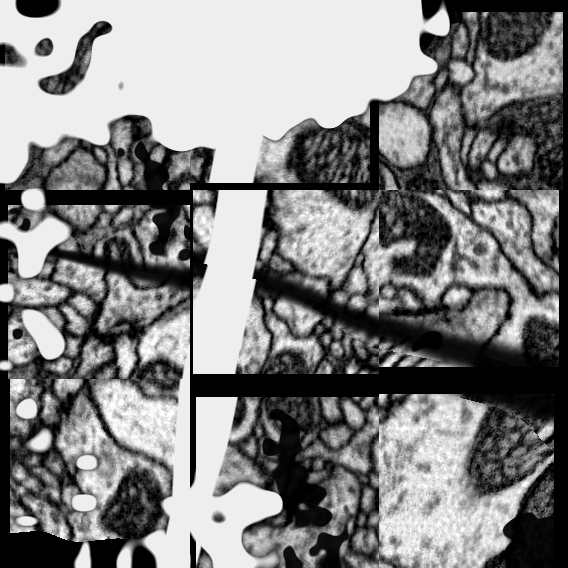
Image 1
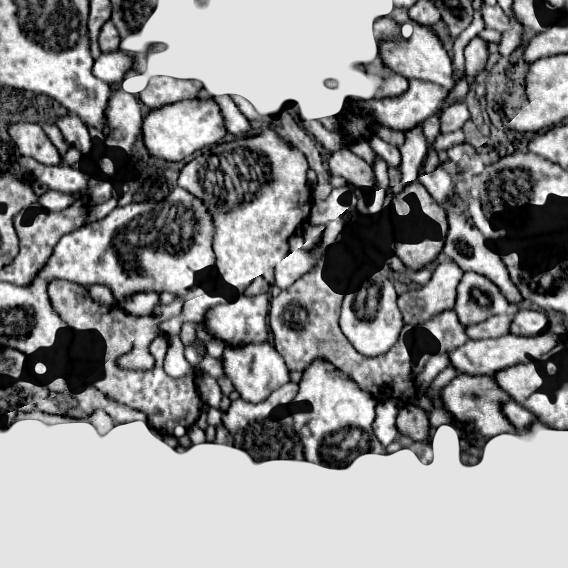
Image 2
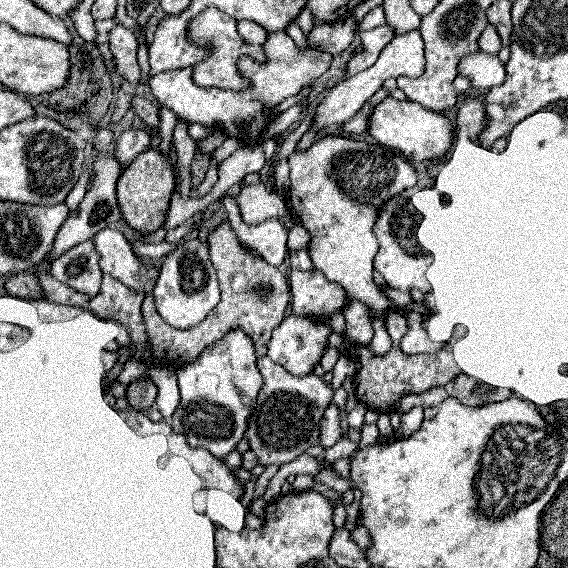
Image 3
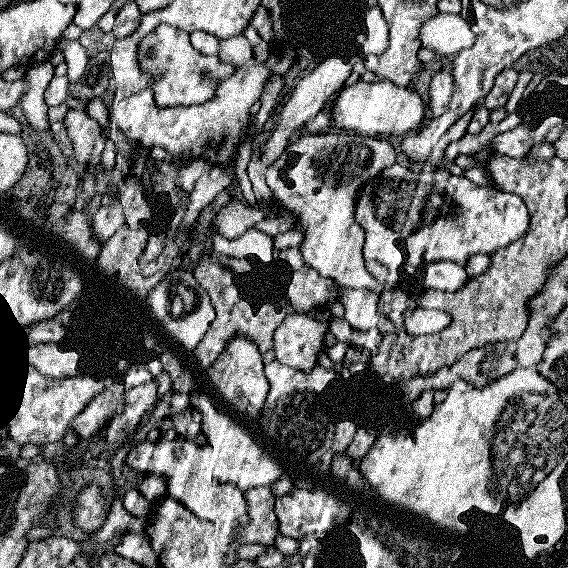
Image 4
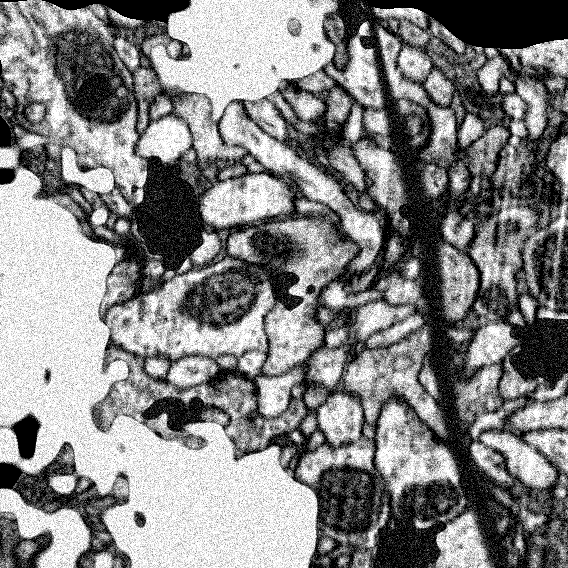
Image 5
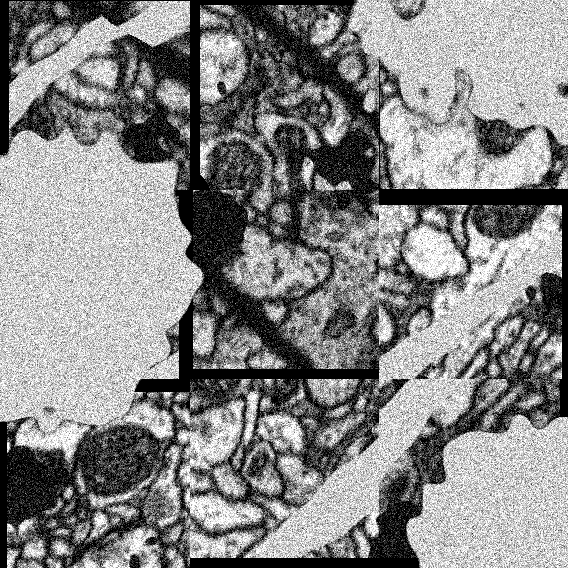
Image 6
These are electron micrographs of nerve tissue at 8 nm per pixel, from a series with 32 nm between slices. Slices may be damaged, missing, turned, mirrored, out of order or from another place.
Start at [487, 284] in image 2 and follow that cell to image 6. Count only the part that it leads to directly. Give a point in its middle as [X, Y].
[260, 470]

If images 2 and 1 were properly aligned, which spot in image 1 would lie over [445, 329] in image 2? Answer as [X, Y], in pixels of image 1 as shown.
[71, 267]

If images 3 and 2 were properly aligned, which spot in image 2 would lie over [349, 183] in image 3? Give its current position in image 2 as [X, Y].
[245, 184]

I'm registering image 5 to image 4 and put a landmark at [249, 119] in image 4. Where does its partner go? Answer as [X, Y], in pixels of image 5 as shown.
[376, 189]

